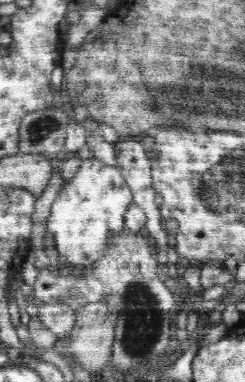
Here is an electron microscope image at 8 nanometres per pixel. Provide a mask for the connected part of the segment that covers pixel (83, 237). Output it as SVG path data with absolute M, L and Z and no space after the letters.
M97 155L91 159L83 159L73 178L67 180L59 191L48 217L47 230L53 234L55 248L59 255L76 266L93 267L93 262L110 250L111 238L121 234L125 212L132 203L131 189L117 166L101 162Z

